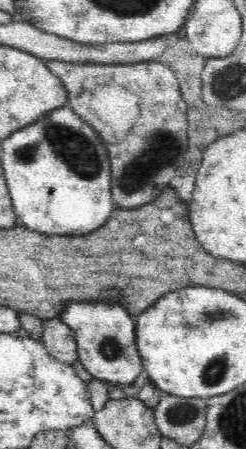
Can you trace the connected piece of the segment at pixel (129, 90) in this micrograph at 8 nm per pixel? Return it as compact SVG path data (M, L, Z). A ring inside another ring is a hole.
M44 60L60 78L68 93L68 104L98 133L107 147L111 163L111 189L116 207L130 210L156 200L184 165L189 148L188 111L172 67L154 61L134 64L94 64Z

